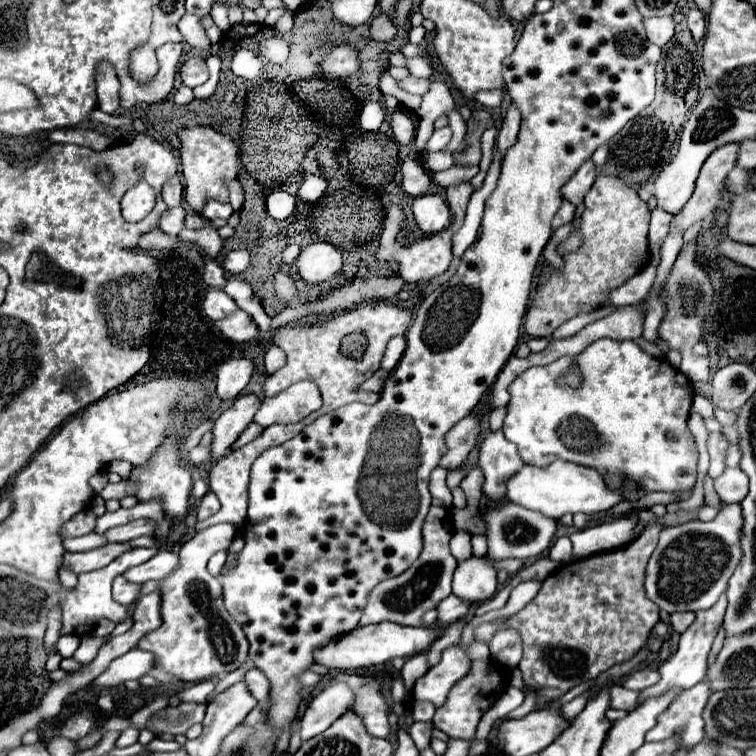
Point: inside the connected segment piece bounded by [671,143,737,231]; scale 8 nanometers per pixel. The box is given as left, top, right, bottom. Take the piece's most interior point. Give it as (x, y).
(711, 182)

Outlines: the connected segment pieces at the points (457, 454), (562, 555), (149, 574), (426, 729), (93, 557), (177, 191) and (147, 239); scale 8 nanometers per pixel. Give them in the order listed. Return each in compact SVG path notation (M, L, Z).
M477 413L461 419L449 433L447 433L447 447L449 451L441 459L441 467L457 469L465 463L471 449L477 445L479 439L479 421Z
M559 537L559 539L555 541L555 545L549 549L549 557L551 557L553 561L557 561L557 563L569 559L571 553L573 553L573 549L571 549L569 537Z
M159 551L147 563L127 569L123 573L123 577L129 583L137 583L137 585L145 583L145 581L151 581L151 579L157 581L157 583L161 583L175 569L175 563L177 563L177 555L175 553L171 553L171 551Z
M413 723L409 727L409 735L415 741L419 751L425 749L429 745L429 741L431 741L431 723Z
M107 543L105 547L99 549L91 549L91 551L83 551L83 553L71 553L65 551L63 553L63 561L61 565L67 565L73 573L85 573L85 571L95 571L101 569L105 565L109 565L115 557L121 555L121 551L127 551L131 547L127 545L119 545L119 543Z
M175 177L163 187L163 201L167 203L167 207L179 207L181 199L183 199L183 185Z
M153 229L145 235L141 235L139 239L139 247L141 249L171 249L171 247L177 247L179 239L175 235L167 235L159 229Z

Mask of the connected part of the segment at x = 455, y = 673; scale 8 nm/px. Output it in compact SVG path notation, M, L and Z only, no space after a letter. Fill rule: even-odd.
M459 645L447 647L443 651L439 665L431 667L427 675L417 679L417 683L413 685L413 693L411 693L413 699L429 701L435 707L441 707L447 699L447 691L451 689L451 685L457 683L457 679L467 675L469 665L471 665L471 659L463 651L463 647Z

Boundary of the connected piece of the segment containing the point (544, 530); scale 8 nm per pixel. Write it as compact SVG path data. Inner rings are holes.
M503 501L499 505L495 505L493 509L481 513L481 519L485 521L487 527L487 541L489 541L489 551L487 555L491 559L511 559L511 557L519 557L519 559L527 559L527 557L537 557L541 555L557 529L555 519L547 519L545 515L539 515L537 511L529 511L517 503L511 501Z

